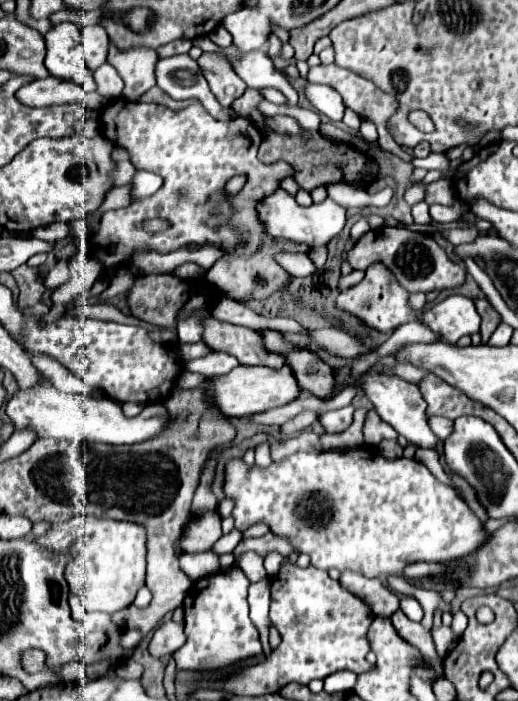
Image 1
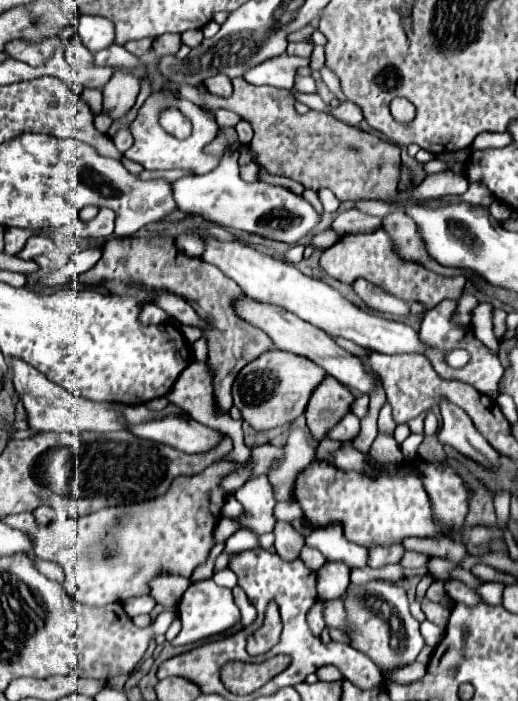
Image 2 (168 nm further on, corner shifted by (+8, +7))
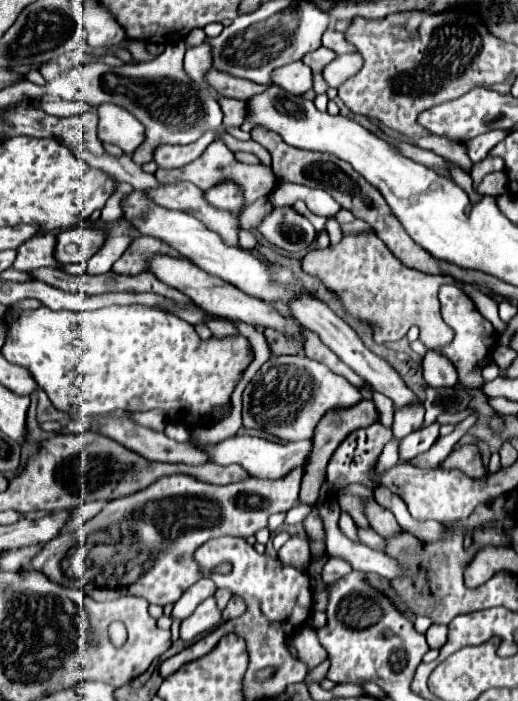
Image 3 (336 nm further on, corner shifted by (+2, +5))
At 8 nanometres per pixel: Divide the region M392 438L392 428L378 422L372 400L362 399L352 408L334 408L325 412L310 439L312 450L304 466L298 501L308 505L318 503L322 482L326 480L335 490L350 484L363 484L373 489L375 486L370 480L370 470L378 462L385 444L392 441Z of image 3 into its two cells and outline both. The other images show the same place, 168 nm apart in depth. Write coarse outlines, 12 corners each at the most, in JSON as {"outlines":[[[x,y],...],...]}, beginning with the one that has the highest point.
{"outlines":[[[375,404],[325,412],[316,425],[298,500],[318,503],[327,464],[349,433],[376,422]],[[392,428],[355,429],[333,452],[326,480],[374,488],[370,470]]]}

